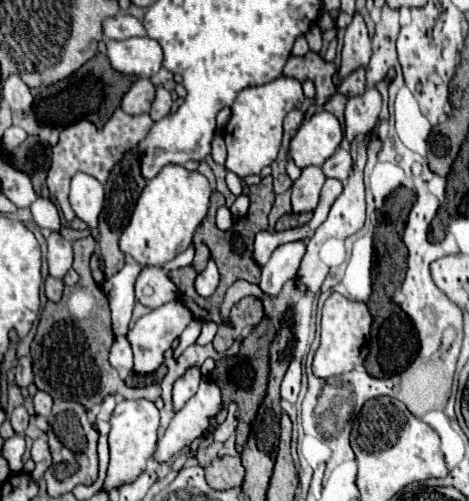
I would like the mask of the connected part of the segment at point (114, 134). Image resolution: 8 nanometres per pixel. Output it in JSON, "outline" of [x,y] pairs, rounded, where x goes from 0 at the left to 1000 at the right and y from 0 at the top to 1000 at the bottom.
{"outline":[[[252,214],[217,257],[205,257],[188,238],[171,238],[166,246],[128,261],[128,281],[111,297],[111,329],[107,329],[98,365],[102,365],[107,385],[128,405],[128,417],[145,445],[162,437],[162,429],[145,405],[145,373],[149,373],[154,353],[175,341],[183,349],[209,353],[209,361],[222,369],[235,353],[239,333],[247,325],[256,325],[273,301],[290,297],[290,289],[316,269],[324,250],[328,250],[328,242],[316,230],[273,230]]]}

